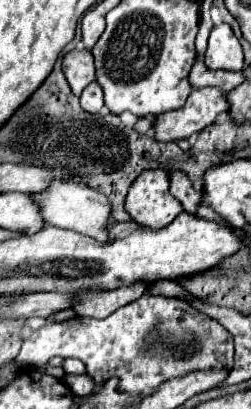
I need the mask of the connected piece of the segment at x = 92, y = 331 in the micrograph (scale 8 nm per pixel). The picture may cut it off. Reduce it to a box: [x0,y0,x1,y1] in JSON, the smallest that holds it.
[17,293,233,393]

